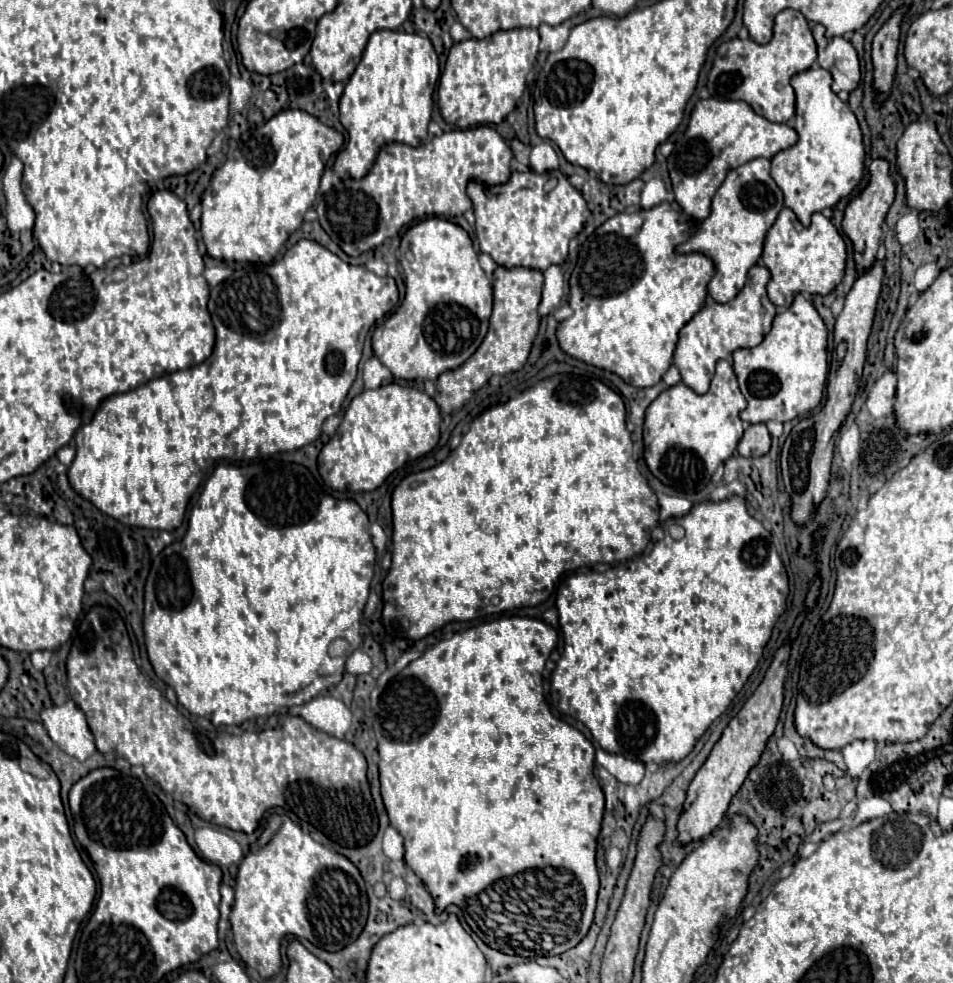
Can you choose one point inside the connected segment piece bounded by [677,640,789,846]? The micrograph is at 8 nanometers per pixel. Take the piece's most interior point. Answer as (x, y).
(742, 743)

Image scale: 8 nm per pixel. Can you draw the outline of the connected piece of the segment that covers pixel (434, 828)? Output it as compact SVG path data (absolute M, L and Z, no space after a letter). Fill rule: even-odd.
M501 616L491 622L483 622L465 632L455 634L449 640L439 642L429 648L421 658L413 660L407 668L403 668L381 694L377 712L375 712L375 740L379 750L379 778L381 778L381 796L391 820L391 826L405 838L405 864L423 880L427 890L435 898L435 912L441 914L445 906L459 906L471 930L491 948L523 956L527 960L537 956L557 956L571 948L575 948L589 932L593 924L597 892L599 892L599 876L595 866L595 846L601 830L601 818L605 808L605 798L601 786L593 776L595 766L595 748L593 744L573 726L555 718L543 696L543 670L551 652L557 646L557 632L543 620L525 618L525 616ZM503 916L511 920L519 930L503 930ZM517 932L525 938L523 942L515 942Z

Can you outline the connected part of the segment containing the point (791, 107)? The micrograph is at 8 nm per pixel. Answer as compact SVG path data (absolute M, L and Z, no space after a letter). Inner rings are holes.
M783 10L775 16L775 36L769 44L761 46L753 40L733 38L719 46L713 68L707 78L707 90L719 100L743 100L759 116L771 122L789 122L795 116L795 94L789 80L805 72L817 60L817 44L801 12ZM783 82L783 90L775 90L775 84Z

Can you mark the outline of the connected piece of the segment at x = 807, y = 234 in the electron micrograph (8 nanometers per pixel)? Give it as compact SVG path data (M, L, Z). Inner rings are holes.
M783 208L767 232L765 248L763 248L763 264L771 272L771 282L767 284L769 300L777 306L779 312L787 310L793 304L793 298L801 292L811 296L827 296L833 292L845 274L845 242L837 228L823 214L815 214L811 226L805 228L789 208Z

